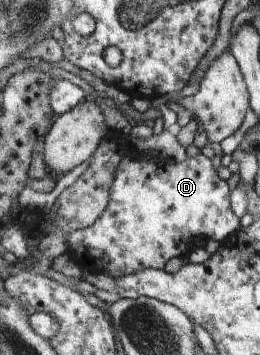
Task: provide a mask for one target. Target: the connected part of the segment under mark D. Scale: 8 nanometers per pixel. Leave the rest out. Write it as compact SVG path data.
M145 153L142 158L126 157L116 172L108 208L102 218L86 230L86 236L82 232L82 252L86 252L102 272L115 280L148 268L166 268L172 258L187 258L196 248L198 239L214 240L220 244L241 229L241 219L230 206L230 190L228 182L222 180L214 168L214 162L203 154L184 162L150 153Z

